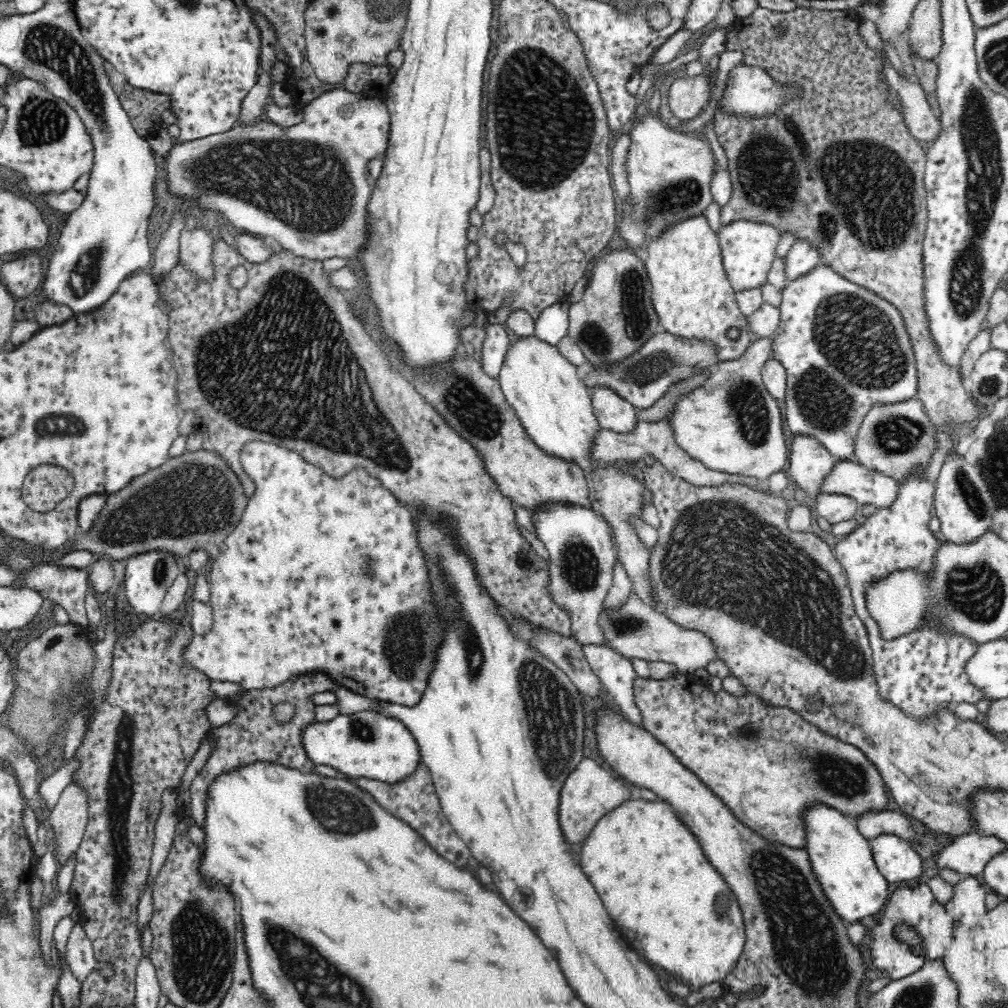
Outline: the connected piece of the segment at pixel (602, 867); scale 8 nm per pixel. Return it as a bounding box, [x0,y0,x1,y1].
[582,799,747,985]

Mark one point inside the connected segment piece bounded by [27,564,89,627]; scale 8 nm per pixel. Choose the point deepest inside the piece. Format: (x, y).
(66, 587)

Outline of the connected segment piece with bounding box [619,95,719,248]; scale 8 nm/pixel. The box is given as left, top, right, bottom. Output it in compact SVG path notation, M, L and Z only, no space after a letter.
M654 95L649 104L653 113L627 130L633 140L628 173L638 208L632 213L623 205L625 212L620 216L619 228L620 237L630 248L648 243L674 222L688 218L690 214L700 214L715 202L712 184L719 167L712 146L706 138L681 133L662 123L656 117L659 105L660 96Z

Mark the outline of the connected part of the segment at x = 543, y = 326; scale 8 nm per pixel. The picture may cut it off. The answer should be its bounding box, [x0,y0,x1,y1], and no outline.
[535,302,570,344]

